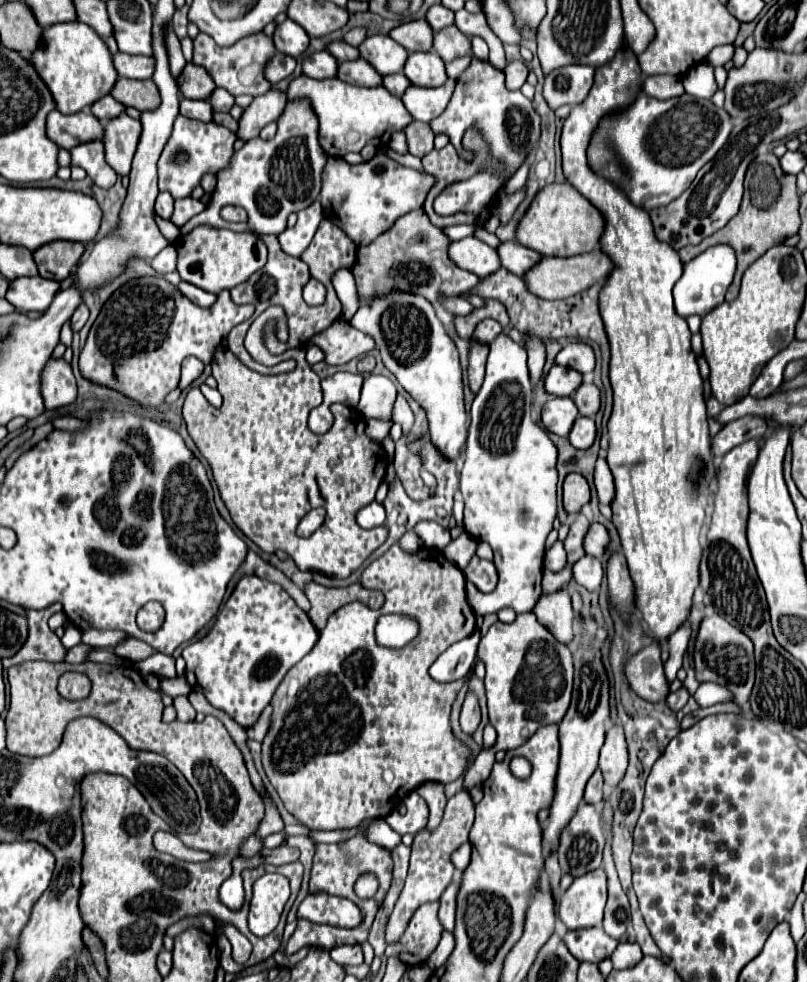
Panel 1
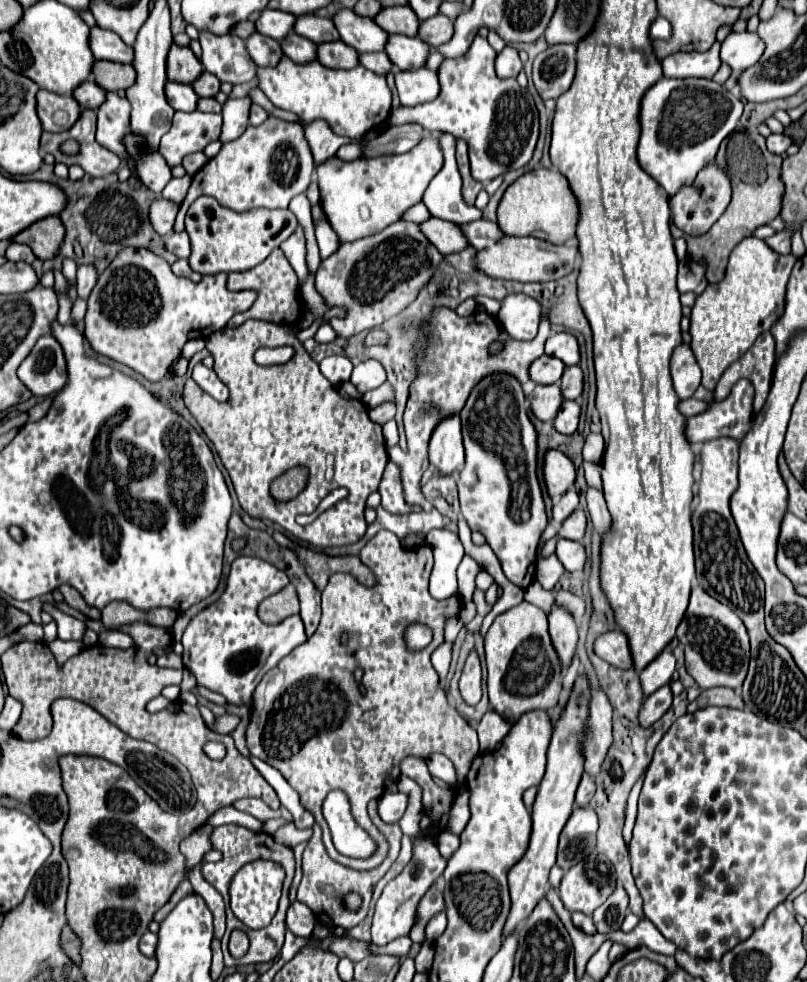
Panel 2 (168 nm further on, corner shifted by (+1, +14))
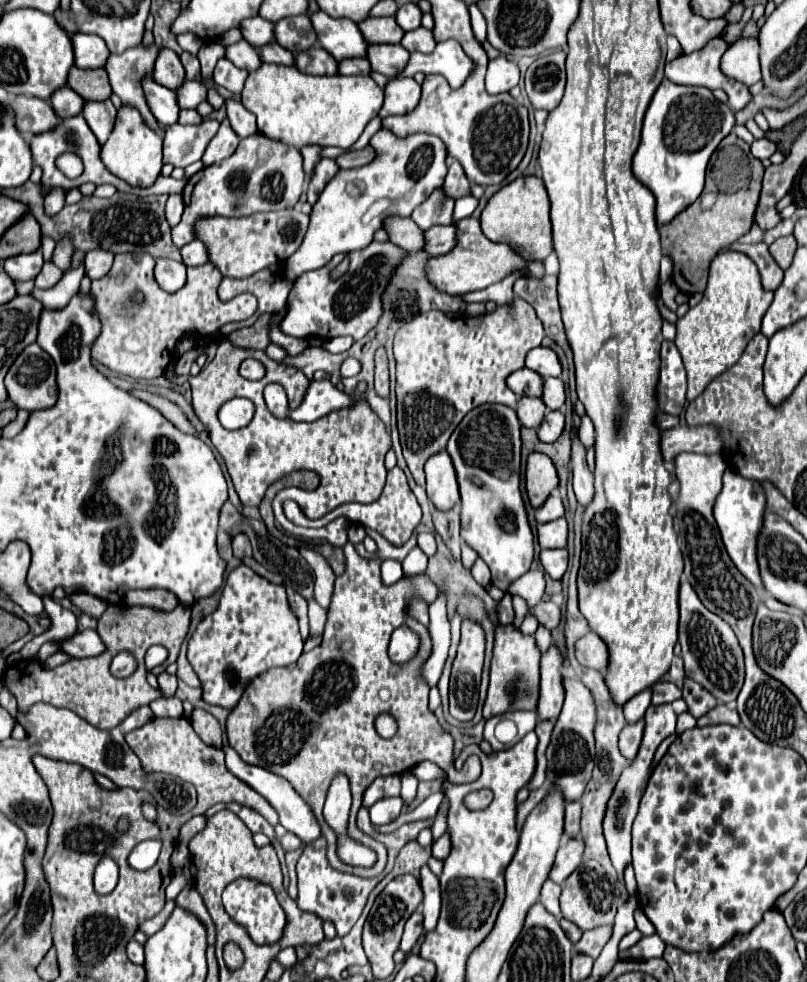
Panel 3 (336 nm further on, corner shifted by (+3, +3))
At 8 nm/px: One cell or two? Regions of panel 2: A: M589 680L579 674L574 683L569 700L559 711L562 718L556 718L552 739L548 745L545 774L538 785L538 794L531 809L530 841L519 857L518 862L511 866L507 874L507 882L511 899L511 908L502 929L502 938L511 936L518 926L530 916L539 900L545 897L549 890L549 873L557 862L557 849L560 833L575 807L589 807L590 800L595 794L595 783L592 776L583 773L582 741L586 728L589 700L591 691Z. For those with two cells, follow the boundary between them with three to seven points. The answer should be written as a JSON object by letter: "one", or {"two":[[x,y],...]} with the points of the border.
{"A":{"two":[[583,773],[574,792],[575,806]]}}

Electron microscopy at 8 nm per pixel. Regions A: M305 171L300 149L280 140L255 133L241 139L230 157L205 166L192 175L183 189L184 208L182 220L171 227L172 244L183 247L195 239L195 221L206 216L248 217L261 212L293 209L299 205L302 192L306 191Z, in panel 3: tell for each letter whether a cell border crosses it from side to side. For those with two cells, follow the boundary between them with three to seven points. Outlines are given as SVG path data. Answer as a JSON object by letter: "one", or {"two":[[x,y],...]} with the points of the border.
{"A":"one"}

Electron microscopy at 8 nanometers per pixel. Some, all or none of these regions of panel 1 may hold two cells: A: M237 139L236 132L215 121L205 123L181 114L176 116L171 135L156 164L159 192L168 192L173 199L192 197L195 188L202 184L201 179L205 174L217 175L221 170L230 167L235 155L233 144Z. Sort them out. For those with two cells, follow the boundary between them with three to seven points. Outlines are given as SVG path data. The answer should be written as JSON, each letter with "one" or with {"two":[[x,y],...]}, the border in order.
{"A":"one"}

